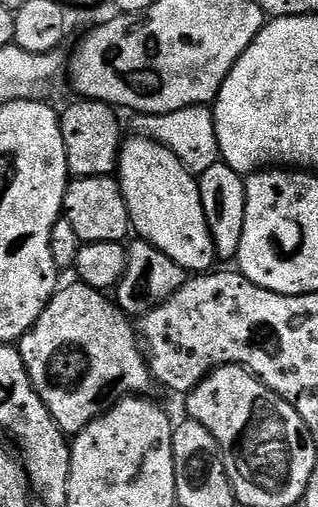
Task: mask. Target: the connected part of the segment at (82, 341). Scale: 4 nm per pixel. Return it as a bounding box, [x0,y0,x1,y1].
[17,281,153,437]

